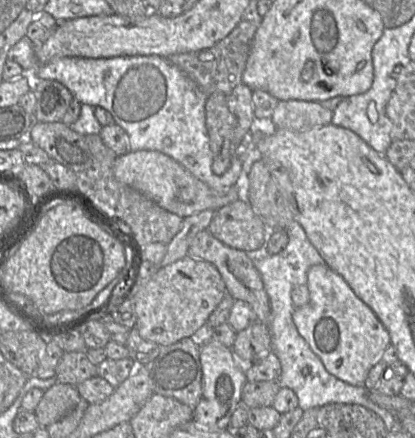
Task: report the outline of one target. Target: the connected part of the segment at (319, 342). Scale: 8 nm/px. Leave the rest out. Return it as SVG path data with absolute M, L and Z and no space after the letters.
M327 264L311 266L307 276L309 302L293 315L298 332L329 373L351 385L363 386L371 368L391 345L388 330L345 279Z

